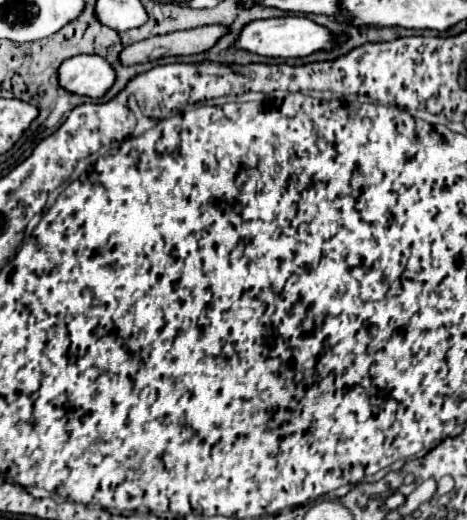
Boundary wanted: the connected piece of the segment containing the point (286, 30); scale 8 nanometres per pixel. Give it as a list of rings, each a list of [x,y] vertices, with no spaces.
[[[282,16],[282,18],[268,18],[268,20],[256,20],[242,28],[236,46],[242,50],[250,50],[260,56],[274,56],[274,58],[304,58],[320,50],[332,52],[336,46],[342,46],[350,36],[346,32],[334,34],[326,26],[320,26],[304,16]]]

